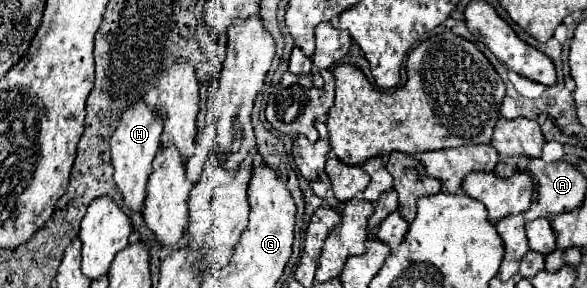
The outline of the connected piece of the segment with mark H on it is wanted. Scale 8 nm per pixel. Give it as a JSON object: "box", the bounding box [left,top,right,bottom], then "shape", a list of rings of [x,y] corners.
{"box":[110,102,162,212],"shape":[[[136,102],[132,108],[122,110],[118,128],[110,140],[114,182],[122,192],[124,206],[132,212],[142,212],[146,198],[146,182],[152,172],[152,162],[160,150],[160,134],[162,134],[162,118],[158,118],[158,114],[144,102]]]}

